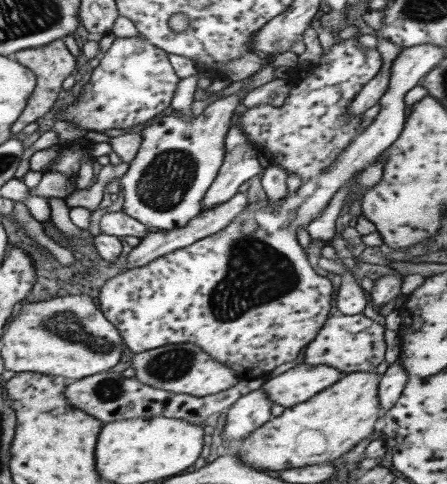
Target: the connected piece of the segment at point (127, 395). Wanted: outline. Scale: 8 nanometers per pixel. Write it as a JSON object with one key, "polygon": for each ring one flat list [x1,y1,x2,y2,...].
{"polygon":[[105,371,72,382,64,390,64,396,74,408,80,408,81,411,86,412,102,424,122,419,152,418,153,416,182,418,192,424,202,424,210,414,227,410,237,398,258,389,263,382,264,380,260,377,239,379,234,386,222,393,198,398,189,394,174,394,162,389,155,389,142,384,135,377,125,378,118,372]]}

